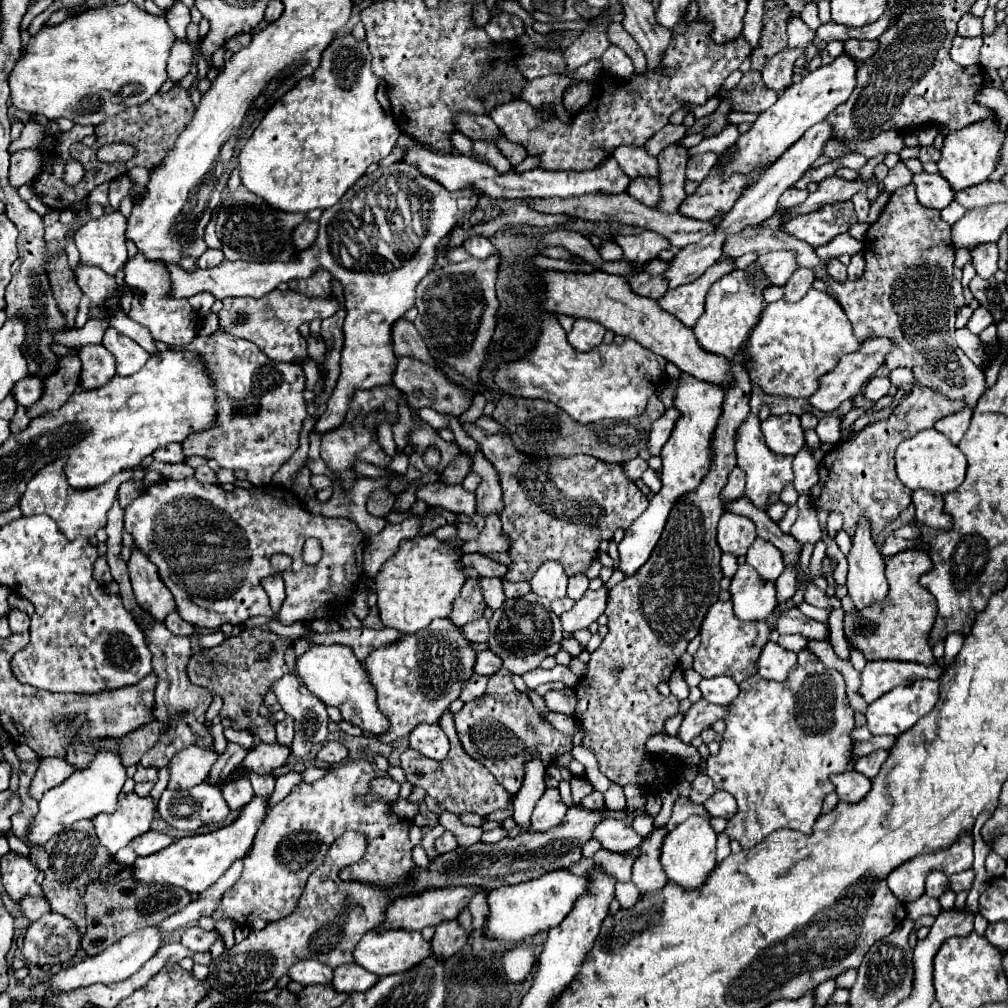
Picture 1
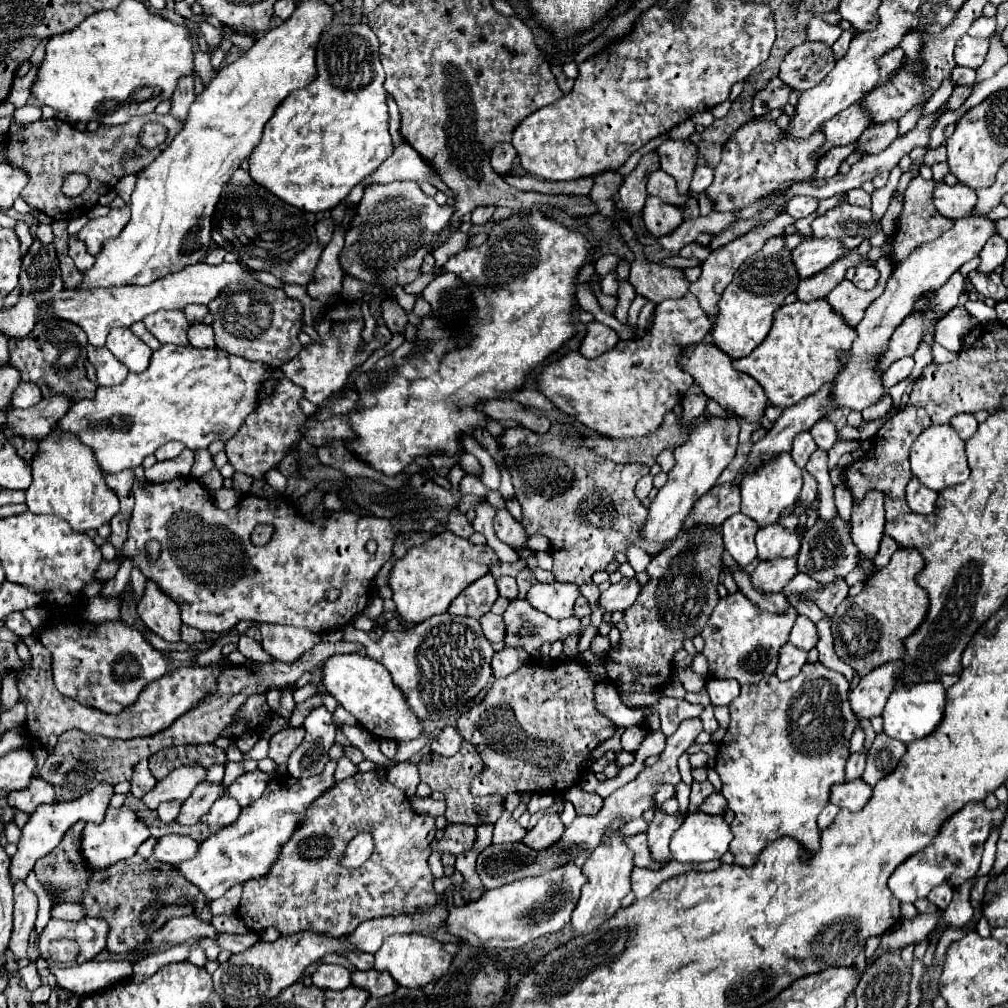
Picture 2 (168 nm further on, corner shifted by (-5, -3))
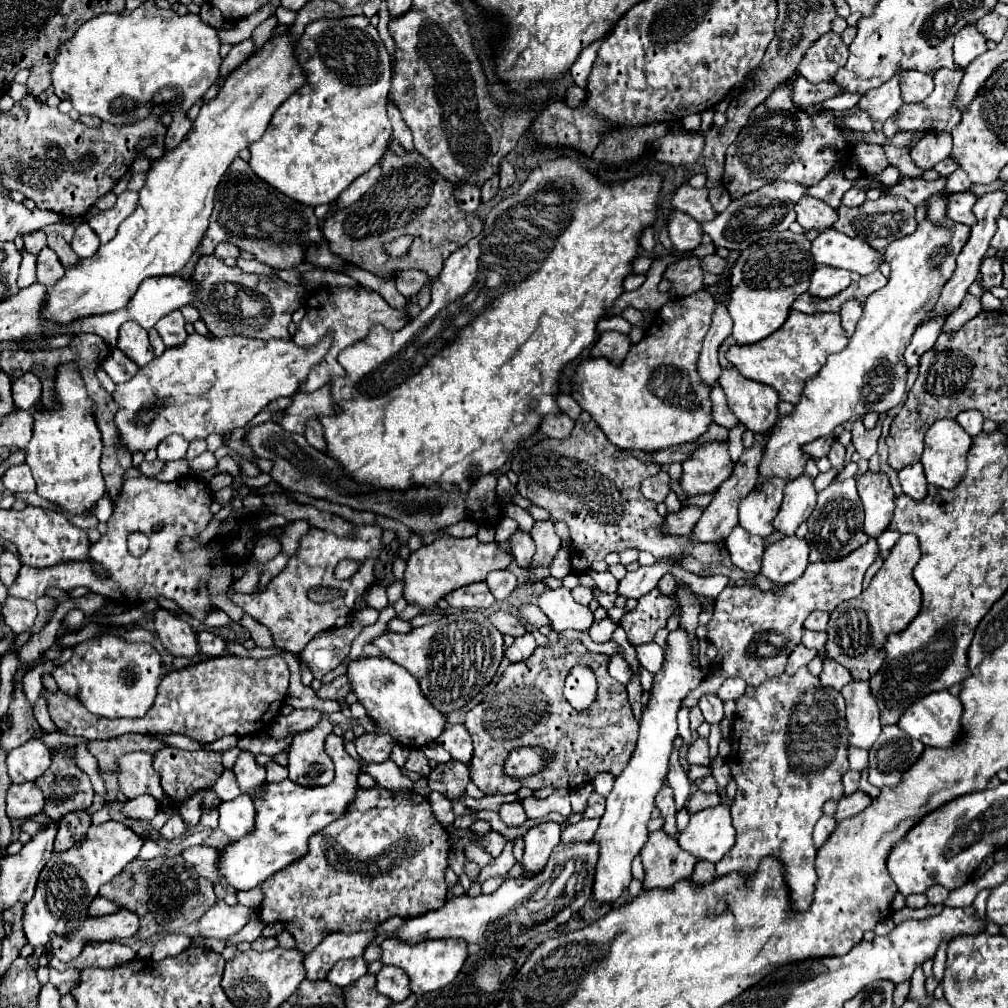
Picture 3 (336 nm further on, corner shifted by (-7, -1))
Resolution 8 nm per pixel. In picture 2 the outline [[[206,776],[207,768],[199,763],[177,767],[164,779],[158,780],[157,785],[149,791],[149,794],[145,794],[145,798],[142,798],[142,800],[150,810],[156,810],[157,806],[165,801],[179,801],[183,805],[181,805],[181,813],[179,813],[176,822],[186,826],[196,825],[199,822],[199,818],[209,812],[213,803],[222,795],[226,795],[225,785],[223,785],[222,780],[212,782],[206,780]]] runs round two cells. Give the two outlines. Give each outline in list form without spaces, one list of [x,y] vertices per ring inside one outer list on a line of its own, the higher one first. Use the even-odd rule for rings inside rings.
[[[199,763],[177,767],[164,779],[158,780],[157,785],[142,800],[150,810],[156,810],[165,801],[184,803],[195,787],[206,780],[206,776],[207,768]]]
[[[202,781],[191,792],[189,798],[181,805],[181,810],[176,822],[182,825],[191,826],[199,822],[199,818],[209,812],[213,803],[222,795],[226,795],[223,781],[212,782]]]

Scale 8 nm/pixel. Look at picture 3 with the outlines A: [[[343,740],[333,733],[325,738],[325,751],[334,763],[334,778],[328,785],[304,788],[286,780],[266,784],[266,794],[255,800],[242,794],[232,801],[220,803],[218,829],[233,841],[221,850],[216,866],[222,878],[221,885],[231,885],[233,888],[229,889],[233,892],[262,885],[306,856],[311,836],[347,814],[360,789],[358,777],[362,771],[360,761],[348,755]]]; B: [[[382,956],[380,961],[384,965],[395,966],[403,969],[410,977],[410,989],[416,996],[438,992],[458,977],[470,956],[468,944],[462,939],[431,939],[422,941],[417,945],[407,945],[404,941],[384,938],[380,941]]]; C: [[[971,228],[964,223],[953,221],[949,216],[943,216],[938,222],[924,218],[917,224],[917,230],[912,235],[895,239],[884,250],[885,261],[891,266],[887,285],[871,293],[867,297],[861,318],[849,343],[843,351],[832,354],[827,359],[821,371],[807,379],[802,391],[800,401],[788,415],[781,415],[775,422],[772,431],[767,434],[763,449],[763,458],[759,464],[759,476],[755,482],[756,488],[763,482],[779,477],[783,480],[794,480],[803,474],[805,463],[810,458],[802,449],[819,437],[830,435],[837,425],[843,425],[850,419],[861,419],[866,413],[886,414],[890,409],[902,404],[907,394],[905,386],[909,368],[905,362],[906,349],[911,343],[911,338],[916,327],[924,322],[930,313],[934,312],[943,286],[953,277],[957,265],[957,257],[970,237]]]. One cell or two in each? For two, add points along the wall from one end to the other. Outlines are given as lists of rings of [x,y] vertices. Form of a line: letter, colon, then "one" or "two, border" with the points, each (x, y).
A: two, border (254, 800), (254, 828), (245, 836), (233, 842)
B: one
C: one

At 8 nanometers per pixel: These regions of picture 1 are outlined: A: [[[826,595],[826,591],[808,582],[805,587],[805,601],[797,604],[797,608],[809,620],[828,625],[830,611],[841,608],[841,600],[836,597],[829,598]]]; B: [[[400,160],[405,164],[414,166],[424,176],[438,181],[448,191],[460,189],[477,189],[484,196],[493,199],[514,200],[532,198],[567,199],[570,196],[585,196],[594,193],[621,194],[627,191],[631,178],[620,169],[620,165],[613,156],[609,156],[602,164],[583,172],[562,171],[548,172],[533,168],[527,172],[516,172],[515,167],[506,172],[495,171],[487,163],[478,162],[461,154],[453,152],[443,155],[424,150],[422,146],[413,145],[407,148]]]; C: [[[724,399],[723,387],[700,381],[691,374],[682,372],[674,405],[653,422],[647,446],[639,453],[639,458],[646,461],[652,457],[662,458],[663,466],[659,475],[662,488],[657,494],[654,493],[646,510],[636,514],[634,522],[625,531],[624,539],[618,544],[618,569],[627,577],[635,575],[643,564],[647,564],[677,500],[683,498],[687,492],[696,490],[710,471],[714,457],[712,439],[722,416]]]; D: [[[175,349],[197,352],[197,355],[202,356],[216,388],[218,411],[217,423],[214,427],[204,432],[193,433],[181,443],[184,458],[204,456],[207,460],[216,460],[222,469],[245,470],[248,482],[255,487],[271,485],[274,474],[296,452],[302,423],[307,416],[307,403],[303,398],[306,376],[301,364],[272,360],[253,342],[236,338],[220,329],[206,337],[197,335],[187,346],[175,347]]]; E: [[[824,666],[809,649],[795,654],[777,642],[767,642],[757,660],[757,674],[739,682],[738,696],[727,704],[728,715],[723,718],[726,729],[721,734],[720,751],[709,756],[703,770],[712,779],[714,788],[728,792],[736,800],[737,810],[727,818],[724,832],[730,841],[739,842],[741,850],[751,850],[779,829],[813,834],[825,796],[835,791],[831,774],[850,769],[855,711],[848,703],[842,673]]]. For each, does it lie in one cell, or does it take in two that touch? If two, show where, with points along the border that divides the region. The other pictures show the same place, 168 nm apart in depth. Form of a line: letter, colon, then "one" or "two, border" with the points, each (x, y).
A: two, border (805, 602), (817, 607), (829, 611)
B: one
C: two, border (673, 406), (679, 411), (679, 418), (661, 447), (659, 455)
D: one
E: two, border (797, 654), (795, 664), (782, 681), (767, 679), (757, 673)

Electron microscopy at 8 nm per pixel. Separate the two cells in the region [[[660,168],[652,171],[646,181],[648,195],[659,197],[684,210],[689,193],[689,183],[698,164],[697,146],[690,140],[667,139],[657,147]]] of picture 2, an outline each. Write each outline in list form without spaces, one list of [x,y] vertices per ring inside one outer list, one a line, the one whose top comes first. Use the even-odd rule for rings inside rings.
[[[667,139],[657,147],[657,152],[659,152],[660,168],[675,179],[678,194],[688,194],[689,183],[698,164],[697,146],[690,140]]]
[[[661,168],[652,171],[646,181],[646,191],[648,195],[659,197],[664,202],[671,203],[681,210],[684,210],[690,193],[680,195],[677,192],[676,181],[671,175],[664,173]]]

